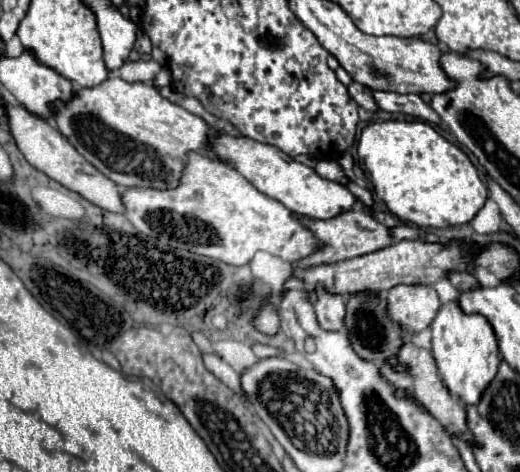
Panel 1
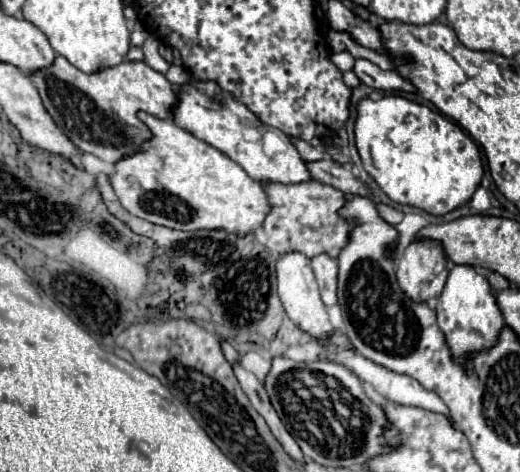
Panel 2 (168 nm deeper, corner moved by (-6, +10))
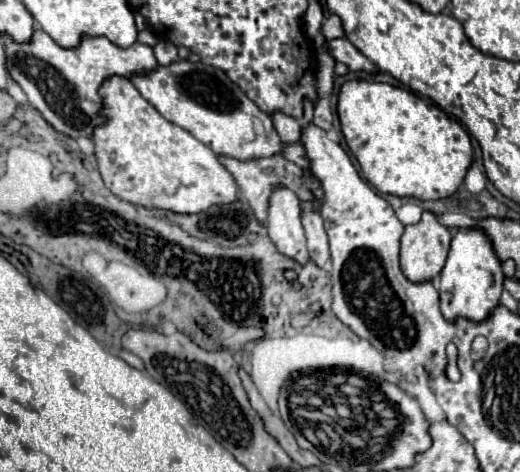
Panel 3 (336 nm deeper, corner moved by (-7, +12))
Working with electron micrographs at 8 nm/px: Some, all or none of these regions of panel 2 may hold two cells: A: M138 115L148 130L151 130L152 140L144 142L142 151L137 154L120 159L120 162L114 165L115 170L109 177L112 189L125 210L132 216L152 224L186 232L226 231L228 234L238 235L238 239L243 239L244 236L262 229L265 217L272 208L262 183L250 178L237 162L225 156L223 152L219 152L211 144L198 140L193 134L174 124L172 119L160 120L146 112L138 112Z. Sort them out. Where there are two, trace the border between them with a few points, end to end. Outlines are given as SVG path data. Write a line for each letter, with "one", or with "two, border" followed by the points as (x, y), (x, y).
A: one

